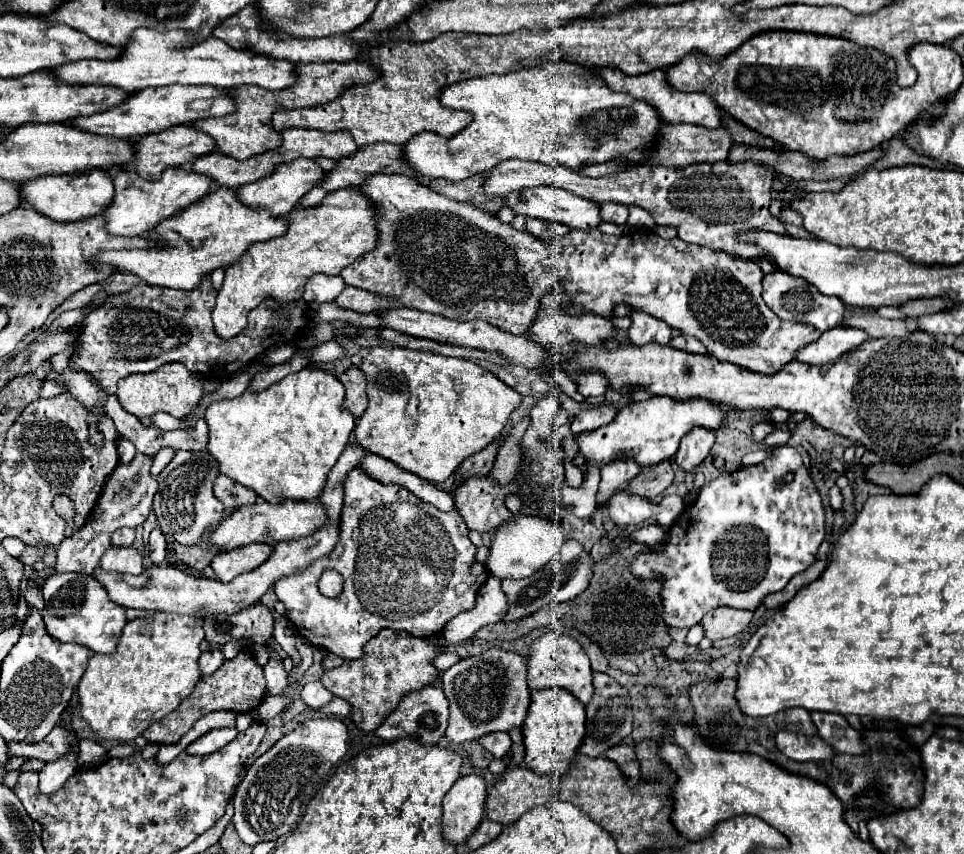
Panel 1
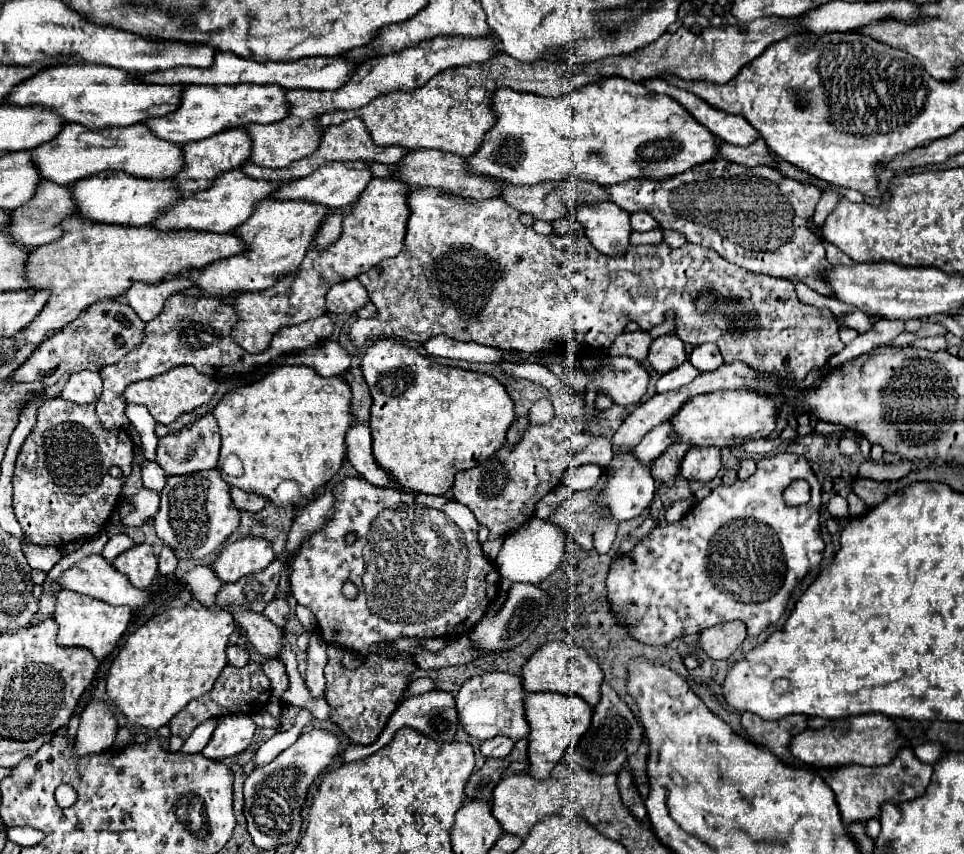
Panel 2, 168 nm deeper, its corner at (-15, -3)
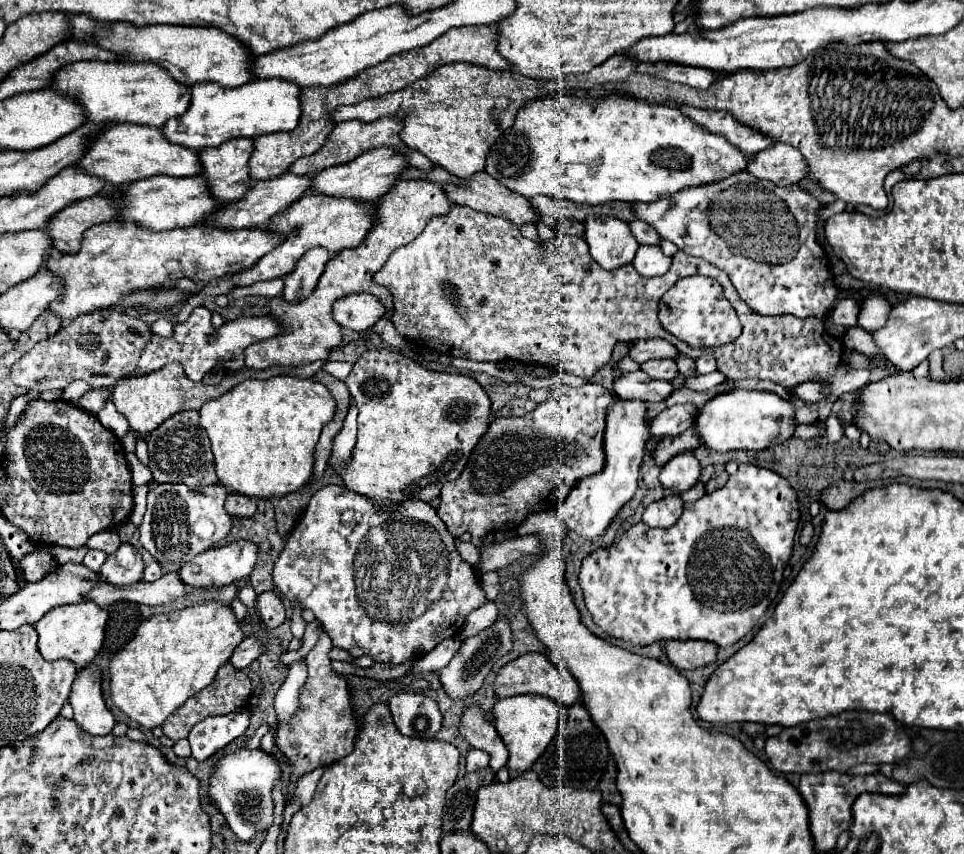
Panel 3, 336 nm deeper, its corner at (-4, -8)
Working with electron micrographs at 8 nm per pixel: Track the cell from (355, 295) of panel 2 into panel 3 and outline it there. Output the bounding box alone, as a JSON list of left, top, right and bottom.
[333,293,387,333]

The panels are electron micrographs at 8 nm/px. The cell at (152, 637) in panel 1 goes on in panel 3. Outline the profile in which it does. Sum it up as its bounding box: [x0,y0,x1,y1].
[109,601,245,729]

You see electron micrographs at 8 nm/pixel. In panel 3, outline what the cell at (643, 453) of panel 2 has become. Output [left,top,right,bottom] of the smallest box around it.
[651,403,699,439]

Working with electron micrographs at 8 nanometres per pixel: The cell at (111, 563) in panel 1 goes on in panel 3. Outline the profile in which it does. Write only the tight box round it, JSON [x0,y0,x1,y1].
[99,543,143,585]

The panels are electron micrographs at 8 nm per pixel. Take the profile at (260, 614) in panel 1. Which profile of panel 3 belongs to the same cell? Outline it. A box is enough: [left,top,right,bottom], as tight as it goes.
[257,591,285,629]

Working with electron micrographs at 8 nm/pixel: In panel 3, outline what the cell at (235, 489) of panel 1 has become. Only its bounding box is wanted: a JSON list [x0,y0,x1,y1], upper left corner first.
[225,493,257,517]

